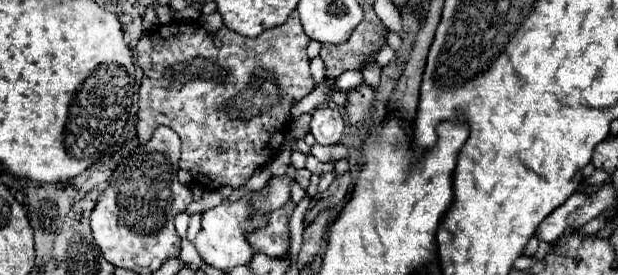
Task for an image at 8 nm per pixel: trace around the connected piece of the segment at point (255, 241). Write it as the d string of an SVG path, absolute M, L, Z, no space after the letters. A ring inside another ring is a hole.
M289 201L279 211L271 213L269 225L249 233L249 243L257 253L267 253L269 257L285 257L289 249L289 217L295 205Z

